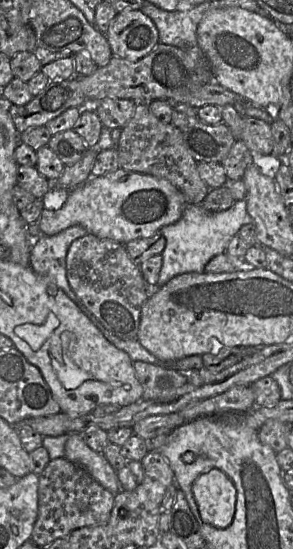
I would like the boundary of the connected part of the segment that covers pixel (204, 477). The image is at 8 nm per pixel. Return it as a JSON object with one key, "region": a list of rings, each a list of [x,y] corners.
{"region":[[[213,468],[201,474],[193,483],[192,493],[204,522],[220,529],[232,523],[237,490],[223,471]]]}

